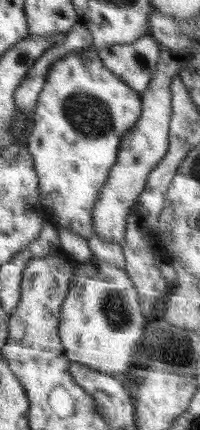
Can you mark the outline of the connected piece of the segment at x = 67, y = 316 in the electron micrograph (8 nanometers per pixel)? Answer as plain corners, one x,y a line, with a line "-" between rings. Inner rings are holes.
94,258
74,262
74,272
59,316
59,337
67,359
92,370
118,376
134,360
149,318
140,310
139,294
124,269

